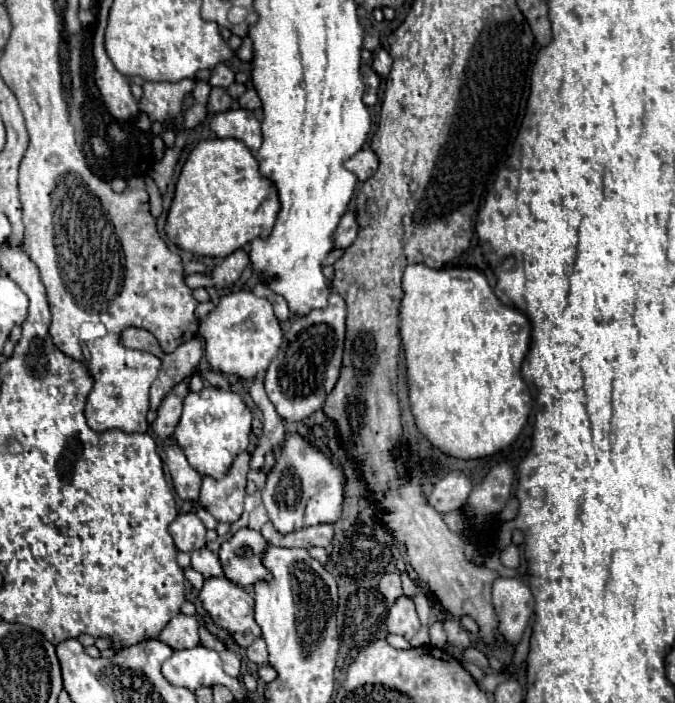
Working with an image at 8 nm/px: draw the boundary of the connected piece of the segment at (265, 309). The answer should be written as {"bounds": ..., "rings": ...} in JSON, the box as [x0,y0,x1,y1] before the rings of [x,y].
{"bounds":[199,290,283,380],"rings":[[[247,290],[223,296],[217,308],[201,322],[199,336],[205,340],[205,358],[211,368],[223,374],[235,374],[243,380],[255,380],[257,374],[265,372],[277,356],[283,340],[273,306],[265,298],[259,298]]]}

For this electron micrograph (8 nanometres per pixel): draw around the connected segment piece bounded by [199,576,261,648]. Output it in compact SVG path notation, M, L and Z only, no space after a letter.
M225 576L223 578L205 578L203 588L199 592L199 600L203 604L203 610L211 616L213 624L227 630L235 644L239 644L241 648L247 648L255 638L261 636L261 628L257 626L255 618L253 618L253 598L237 584L229 582Z

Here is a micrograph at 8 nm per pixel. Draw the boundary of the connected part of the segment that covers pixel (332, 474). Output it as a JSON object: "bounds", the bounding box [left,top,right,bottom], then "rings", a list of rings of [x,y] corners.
{"bounds":[263,434,343,534],"rings":[[[291,434],[279,456],[273,472],[267,476],[267,484],[263,488],[263,506],[267,508],[269,520],[273,522],[279,534],[289,534],[307,526],[337,522],[341,516],[343,502],[343,474],[339,468],[317,448],[313,448],[299,434]]]}

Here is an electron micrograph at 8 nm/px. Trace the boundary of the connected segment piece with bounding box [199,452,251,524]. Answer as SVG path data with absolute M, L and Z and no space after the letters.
M243 452L235 458L233 466L229 468L223 480L215 480L209 476L203 478L199 506L211 512L217 518L217 522L233 524L235 520L239 520L243 512L249 460L251 460L249 452Z

